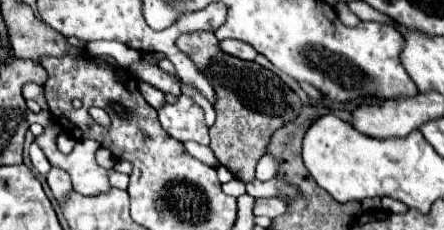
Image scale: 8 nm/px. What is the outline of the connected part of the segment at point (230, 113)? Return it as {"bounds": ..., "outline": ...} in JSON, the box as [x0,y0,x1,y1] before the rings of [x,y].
{"bounds":[177,32,303,182],"outline":[[[191,32],[177,38],[177,48],[193,58],[193,62],[209,78],[217,92],[217,120],[209,130],[213,154],[217,156],[219,164],[225,166],[235,178],[251,182],[255,178],[255,166],[265,154],[265,146],[269,144],[271,134],[283,124],[291,122],[303,104],[297,94],[271,70],[255,62],[243,62],[239,58],[227,56],[219,50],[217,44],[219,42],[213,32]]]}

